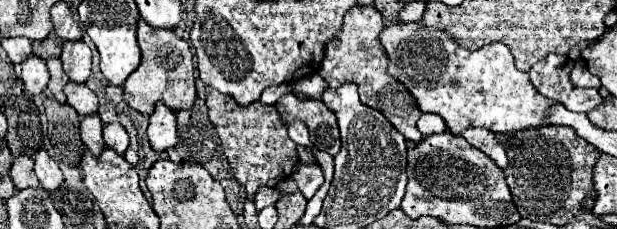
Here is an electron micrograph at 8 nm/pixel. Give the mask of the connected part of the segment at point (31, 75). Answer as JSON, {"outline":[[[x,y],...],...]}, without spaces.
{"outline":[[[29,56],[29,60],[21,64],[21,80],[29,94],[41,94],[49,82],[49,70],[45,66],[45,60]]]}

